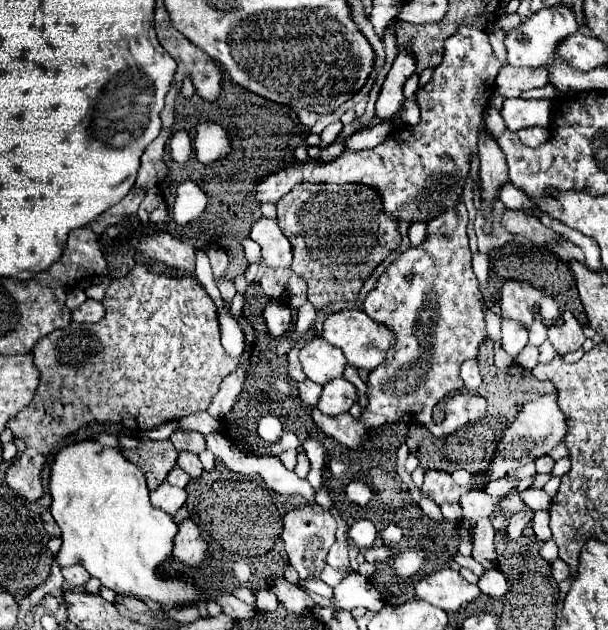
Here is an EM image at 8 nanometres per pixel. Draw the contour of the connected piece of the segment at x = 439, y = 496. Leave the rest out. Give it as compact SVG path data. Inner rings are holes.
M427 470L425 472L425 482L421 486L421 494L429 496L437 504L459 502L461 490L463 488L455 486L455 482L451 480L451 476L447 472L437 472L437 470Z

